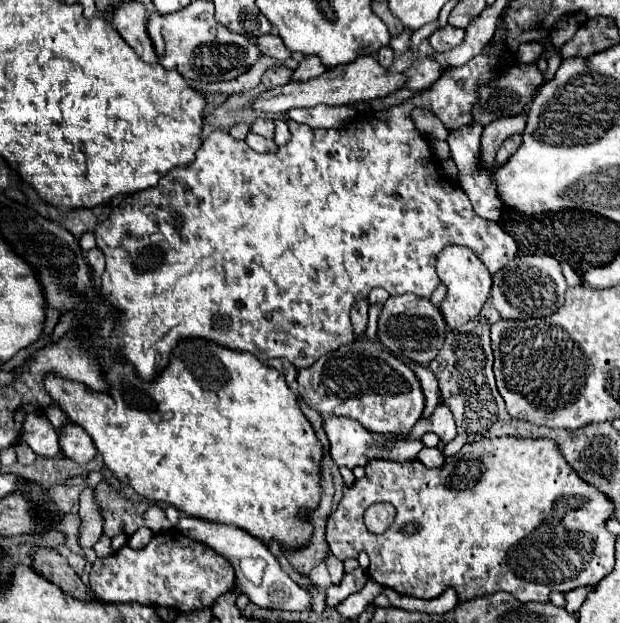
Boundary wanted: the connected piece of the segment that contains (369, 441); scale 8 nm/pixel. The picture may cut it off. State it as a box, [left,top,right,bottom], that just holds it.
[324,416,424,468]

